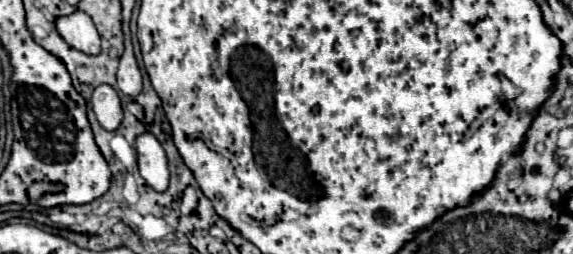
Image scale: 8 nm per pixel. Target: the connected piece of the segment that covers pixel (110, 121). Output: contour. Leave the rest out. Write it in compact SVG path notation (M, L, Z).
M101 84L93 90L91 96L91 108L99 120L99 124L105 130L117 130L117 126L123 120L123 110L121 110L121 100L117 92L109 84Z

